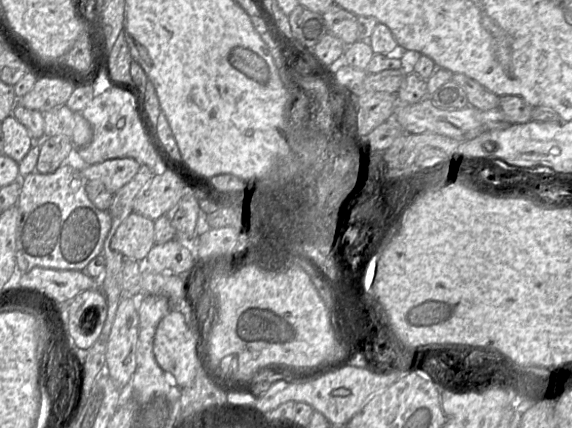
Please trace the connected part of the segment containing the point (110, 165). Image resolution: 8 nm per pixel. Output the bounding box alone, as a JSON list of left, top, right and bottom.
[80,158,140,194]

